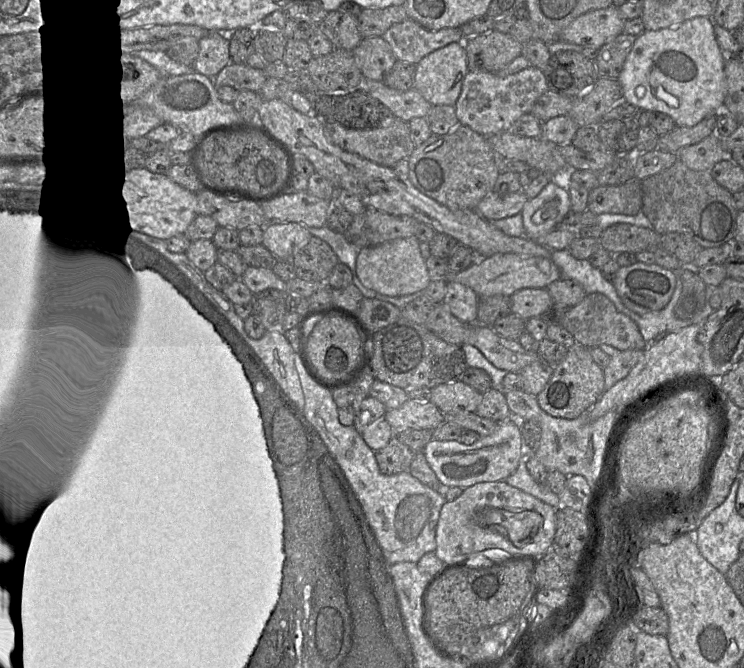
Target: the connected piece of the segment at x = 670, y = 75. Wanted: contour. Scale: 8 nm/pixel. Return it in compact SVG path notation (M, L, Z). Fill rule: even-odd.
M695 17L678 26L646 30L637 36L617 77L622 89L622 100L640 109L665 113L678 127L695 126L707 116L724 111L727 94L726 55L716 40L714 24L711 18Z

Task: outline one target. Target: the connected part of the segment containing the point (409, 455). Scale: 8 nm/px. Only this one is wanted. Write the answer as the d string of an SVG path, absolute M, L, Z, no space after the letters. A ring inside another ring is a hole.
M395 435L381 449L375 451L375 457L382 473L387 475L409 471L415 453Z

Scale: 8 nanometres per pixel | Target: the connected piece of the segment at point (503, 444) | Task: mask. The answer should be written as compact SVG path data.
M518 420L499 423L489 436L466 445L458 441L430 440L422 450L442 486L466 489L482 482L503 481L513 474L523 457L523 438Z

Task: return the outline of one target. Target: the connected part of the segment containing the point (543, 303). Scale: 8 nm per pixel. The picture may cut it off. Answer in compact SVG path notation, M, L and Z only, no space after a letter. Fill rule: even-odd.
M526 288L511 297L511 312L523 320L540 317L554 302L546 288Z

